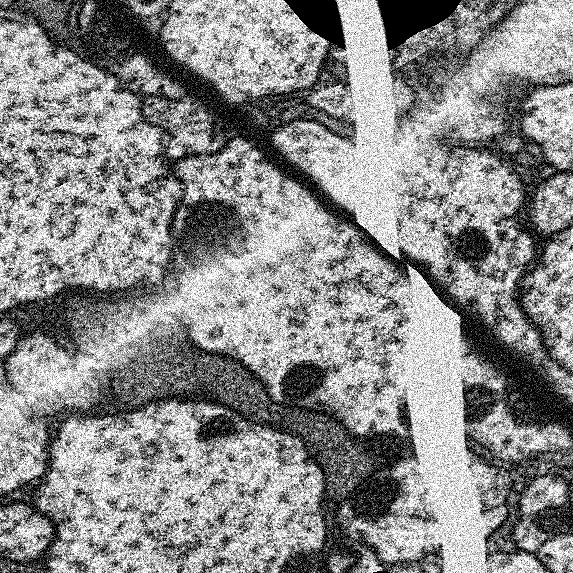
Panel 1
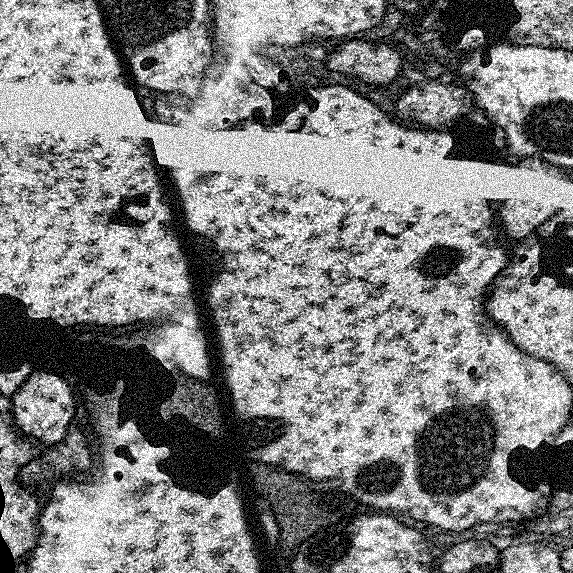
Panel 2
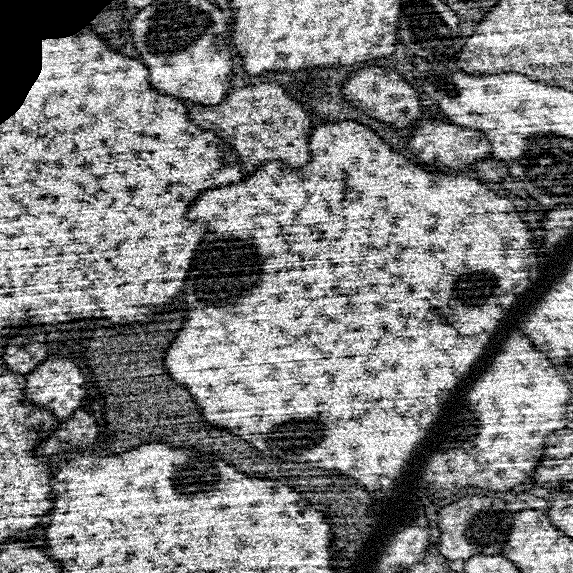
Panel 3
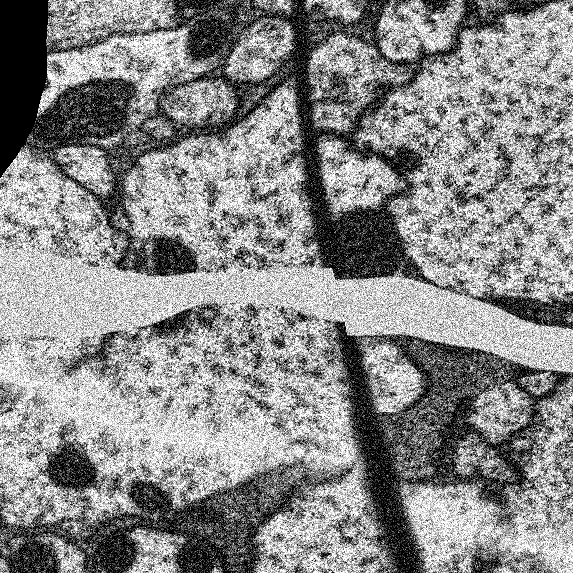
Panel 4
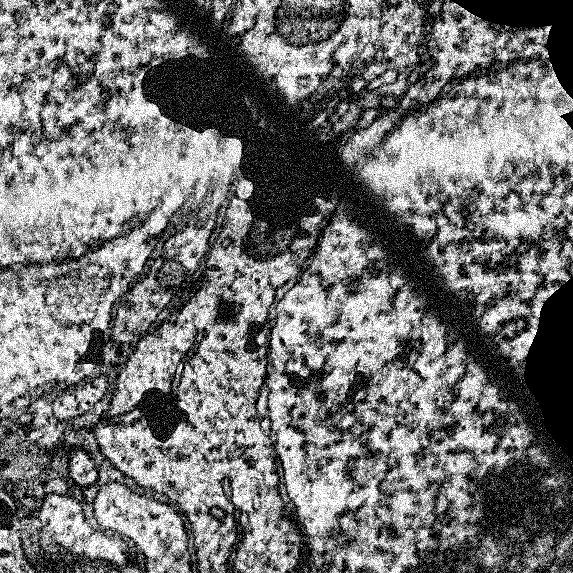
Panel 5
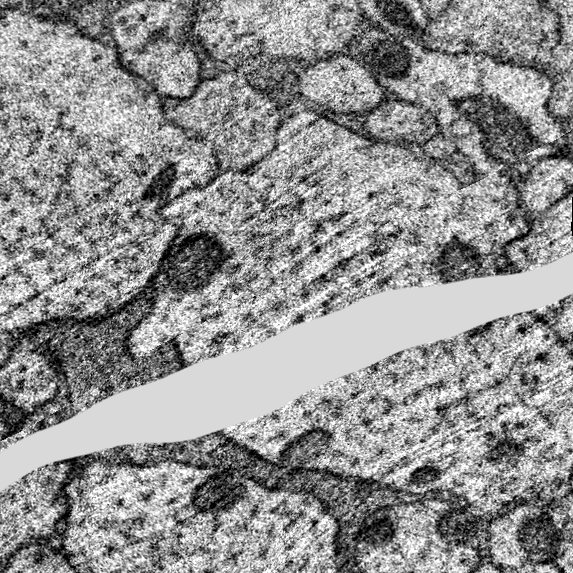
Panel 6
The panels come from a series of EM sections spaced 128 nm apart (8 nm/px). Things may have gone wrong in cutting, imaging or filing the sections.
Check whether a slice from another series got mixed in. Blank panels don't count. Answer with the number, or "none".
5

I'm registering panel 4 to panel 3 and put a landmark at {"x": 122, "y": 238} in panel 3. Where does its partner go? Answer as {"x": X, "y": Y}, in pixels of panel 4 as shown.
{"x": 471, "y": 211}

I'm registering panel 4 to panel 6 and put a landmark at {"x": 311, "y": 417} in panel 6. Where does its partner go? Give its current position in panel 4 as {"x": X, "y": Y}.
{"x": 309, "y": 429}

